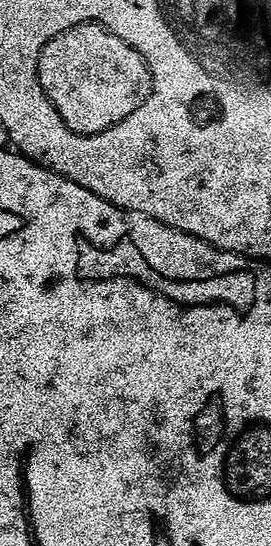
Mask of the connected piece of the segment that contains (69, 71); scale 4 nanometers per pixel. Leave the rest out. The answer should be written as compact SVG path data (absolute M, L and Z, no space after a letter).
M87 32L87 34L93 34L91 38L63 38L62 36L57 36L50 39L47 47L44 48L43 52L40 54L39 62L39 74L40 74L40 84L44 88L46 96L49 98L49 102L56 108L59 112L61 119L67 124L69 128L77 135L83 135L89 137L91 135L99 135L103 131L116 129L116 127L137 111L141 106L144 106L146 100L150 97L153 90L153 74L149 70L149 65L146 64L145 58L139 53L138 50L131 48L121 37L113 35L110 38L97 38L95 34L97 32Z

